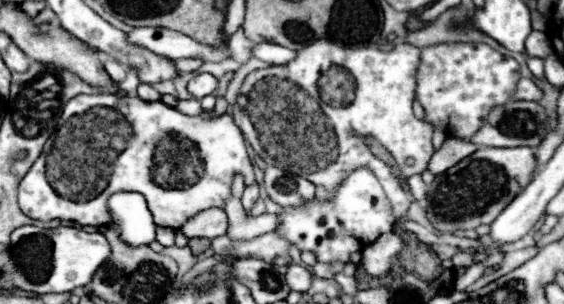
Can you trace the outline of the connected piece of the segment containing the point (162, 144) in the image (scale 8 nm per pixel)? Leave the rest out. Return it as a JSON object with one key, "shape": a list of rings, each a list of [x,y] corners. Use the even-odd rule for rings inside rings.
{"shape":[[[80,94],[80,96],[76,96],[76,98],[72,98],[66,106],[64,106],[64,112],[62,112],[62,116],[60,116],[60,122],[58,122],[58,130],[56,130],[56,136],[54,136],[54,144],[52,144],[52,148],[50,148],[50,152],[46,154],[46,158],[42,158],[44,160],[44,166],[40,168],[40,160],[38,160],[38,164],[34,164],[32,168],[30,168],[30,172],[22,178],[22,182],[20,182],[20,192],[18,192],[18,204],[20,204],[20,210],[26,214],[26,216],[30,216],[30,218],[34,218],[34,220],[42,220],[42,222],[48,222],[48,220],[52,220],[52,218],[58,218],[58,220],[70,220],[70,222],[76,222],[76,224],[80,224],[80,226],[96,226],[96,228],[100,228],[100,226],[104,226],[108,220],[110,220],[110,214],[108,214],[108,208],[106,208],[106,200],[108,200],[108,196],[110,194],[114,194],[114,192],[120,192],[120,190],[130,190],[130,192],[140,192],[140,194],[144,194],[144,198],[146,198],[146,202],[148,202],[148,208],[150,208],[150,212],[152,212],[152,216],[154,216],[154,222],[158,224],[158,226],[170,226],[170,228],[180,228],[190,216],[194,216],[194,214],[198,214],[198,212],[202,212],[202,210],[206,210],[206,208],[222,208],[224,206],[224,202],[226,202],[226,198],[230,196],[230,186],[232,186],[232,180],[234,180],[234,176],[236,174],[242,174],[244,176],[244,182],[250,186],[250,184],[254,184],[254,168],[252,168],[252,164],[250,164],[250,158],[248,158],[248,152],[246,152],[246,144],[244,144],[244,138],[242,138],[242,132],[240,132],[240,128],[236,126],[236,122],[234,122],[234,118],[230,116],[230,114],[224,114],[224,116],[220,116],[220,118],[216,118],[212,112],[202,112],[200,116],[186,116],[186,114],[182,114],[182,112],[178,112],[176,108],[172,108],[172,106],[166,106],[164,102],[146,102],[146,100],[140,100],[138,96],[116,96],[116,94]],[[114,148],[120,152],[118,154],[118,164],[120,164],[120,158],[128,158],[130,162],[128,164],[132,164],[132,156],[134,156],[134,162],[136,162],[136,166],[138,166],[138,162],[144,158],[144,154],[146,154],[146,172],[144,174],[140,174],[140,170],[136,170],[136,174],[132,172],[132,174],[124,174],[124,170],[122,170],[122,174],[118,172],[116,174],[116,162],[114,162]]]}

